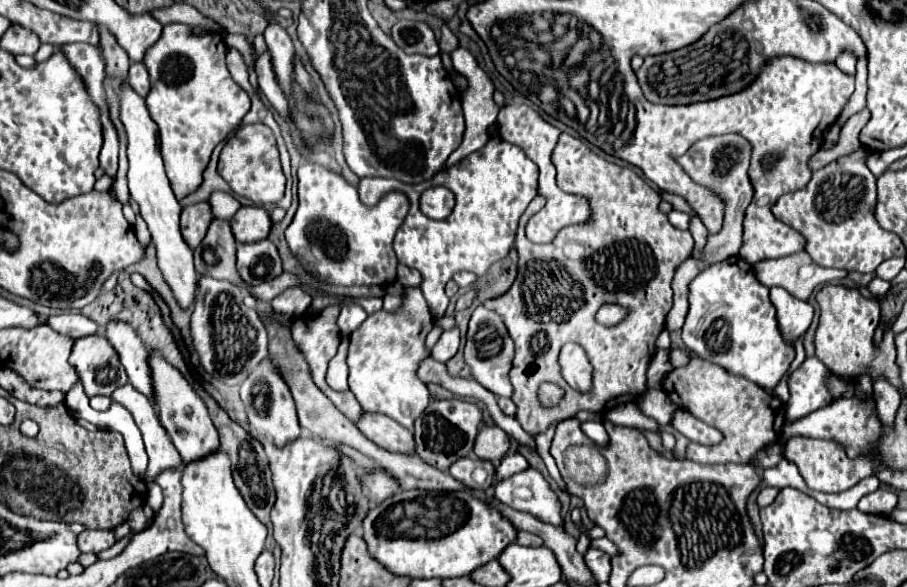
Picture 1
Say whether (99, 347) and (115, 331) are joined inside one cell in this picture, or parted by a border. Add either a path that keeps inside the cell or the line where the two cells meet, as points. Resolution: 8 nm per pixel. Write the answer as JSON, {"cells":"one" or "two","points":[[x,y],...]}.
{"cells":"two","points":[[105,335],[114,347],[114,350],[119,354],[120,362],[126,371],[129,383]]}

